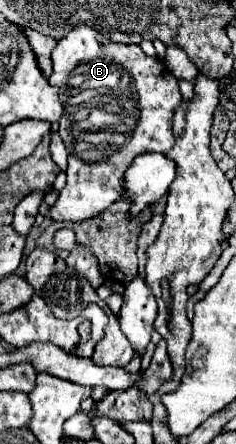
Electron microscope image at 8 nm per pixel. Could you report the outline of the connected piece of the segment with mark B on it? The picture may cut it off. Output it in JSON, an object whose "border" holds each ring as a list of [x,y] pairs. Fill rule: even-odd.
{"border":[[[77,25],[71,29],[69,35],[65,35],[57,47],[53,49],[53,73],[49,77],[51,85],[57,85],[61,91],[61,103],[63,103],[63,115],[59,119],[59,135],[63,137],[67,149],[69,149],[69,165],[67,165],[67,185],[59,193],[57,203],[51,207],[53,221],[83,221],[99,215],[103,209],[107,209],[113,201],[121,199],[125,187],[123,177],[129,169],[131,161],[145,153],[145,151],[159,151],[169,153],[169,149],[175,143],[171,121],[175,115],[175,109],[181,105],[183,97],[179,93],[177,79],[171,75],[171,71],[161,63],[157,57],[147,57],[139,45],[121,45],[107,37],[103,37],[99,31],[87,25]],[[81,99],[91,99],[89,105],[81,105]],[[109,103],[119,103],[125,113],[109,113],[103,107]]]}

